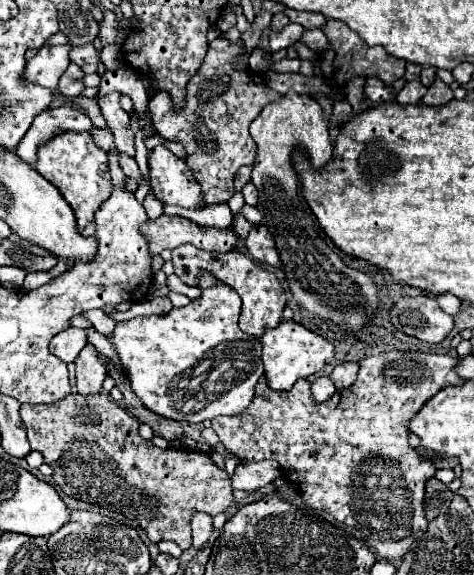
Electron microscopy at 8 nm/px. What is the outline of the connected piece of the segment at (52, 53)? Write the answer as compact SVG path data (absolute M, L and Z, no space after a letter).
M43 45L37 51L37 55L31 61L27 61L23 71L23 81L55 91L59 77L69 65L67 49L71 49L71 45L57 45L57 47Z

